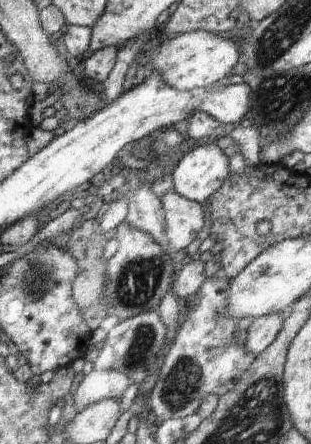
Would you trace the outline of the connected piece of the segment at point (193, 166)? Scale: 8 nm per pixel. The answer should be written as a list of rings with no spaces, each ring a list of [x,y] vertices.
[[[205,139],[185,153],[170,174],[175,193],[206,203],[229,177],[228,157],[212,139]]]

